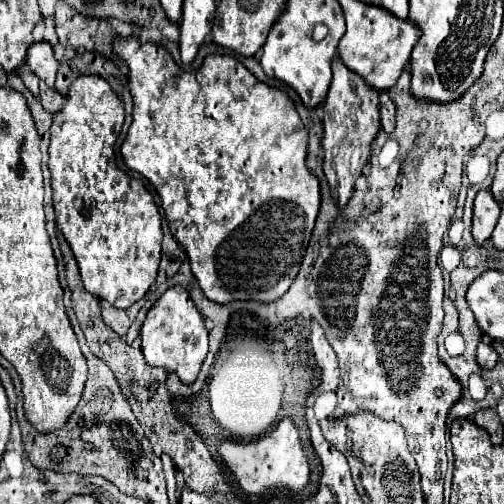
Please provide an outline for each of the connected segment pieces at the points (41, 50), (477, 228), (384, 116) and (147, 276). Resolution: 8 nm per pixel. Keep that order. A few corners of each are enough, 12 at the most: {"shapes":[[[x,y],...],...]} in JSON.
{"shapes":[[[49,42],[31,44],[27,64],[47,86],[59,62]],[[479,190],[473,204],[477,244],[485,244],[497,226],[501,208],[489,190]],[[395,102],[381,106],[381,128],[395,128]],[[79,76],[53,116],[55,226],[87,292],[145,296],[153,196],[115,164],[125,114]]]}

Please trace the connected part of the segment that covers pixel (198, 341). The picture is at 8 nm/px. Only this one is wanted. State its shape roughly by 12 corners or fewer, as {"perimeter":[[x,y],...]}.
{"perimeter":[[173,286],[141,326],[149,366],[195,382],[207,330]]}

